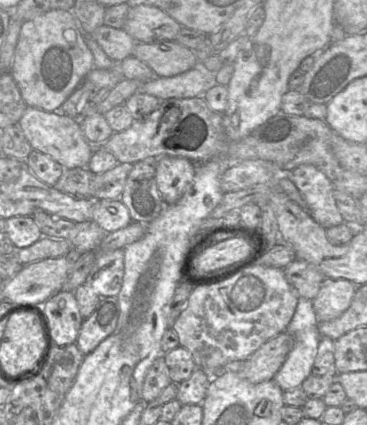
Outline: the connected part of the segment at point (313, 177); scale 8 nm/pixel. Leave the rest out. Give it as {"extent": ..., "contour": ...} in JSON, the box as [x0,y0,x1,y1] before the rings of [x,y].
{"extent":[289,164,344,229],"contour":[[[304,164],[289,172],[306,202],[306,210],[325,229],[344,223],[334,199],[330,179],[313,165]]]}

